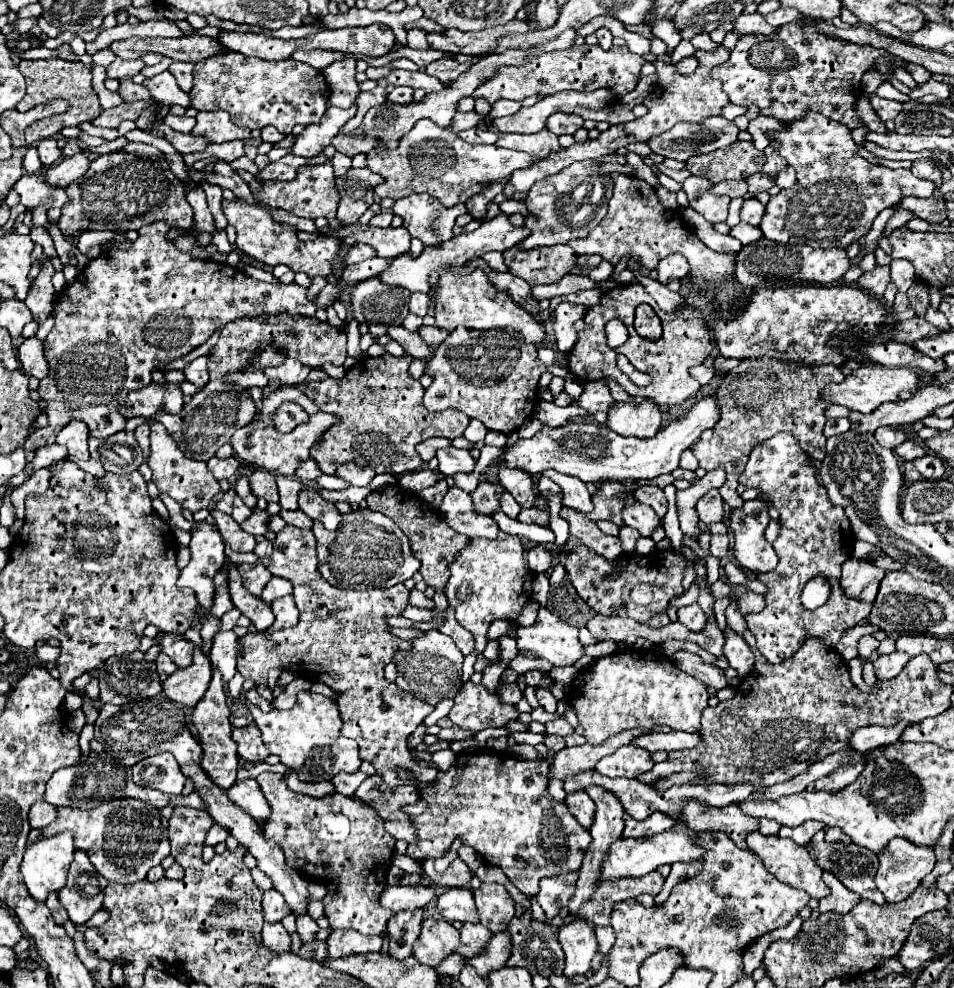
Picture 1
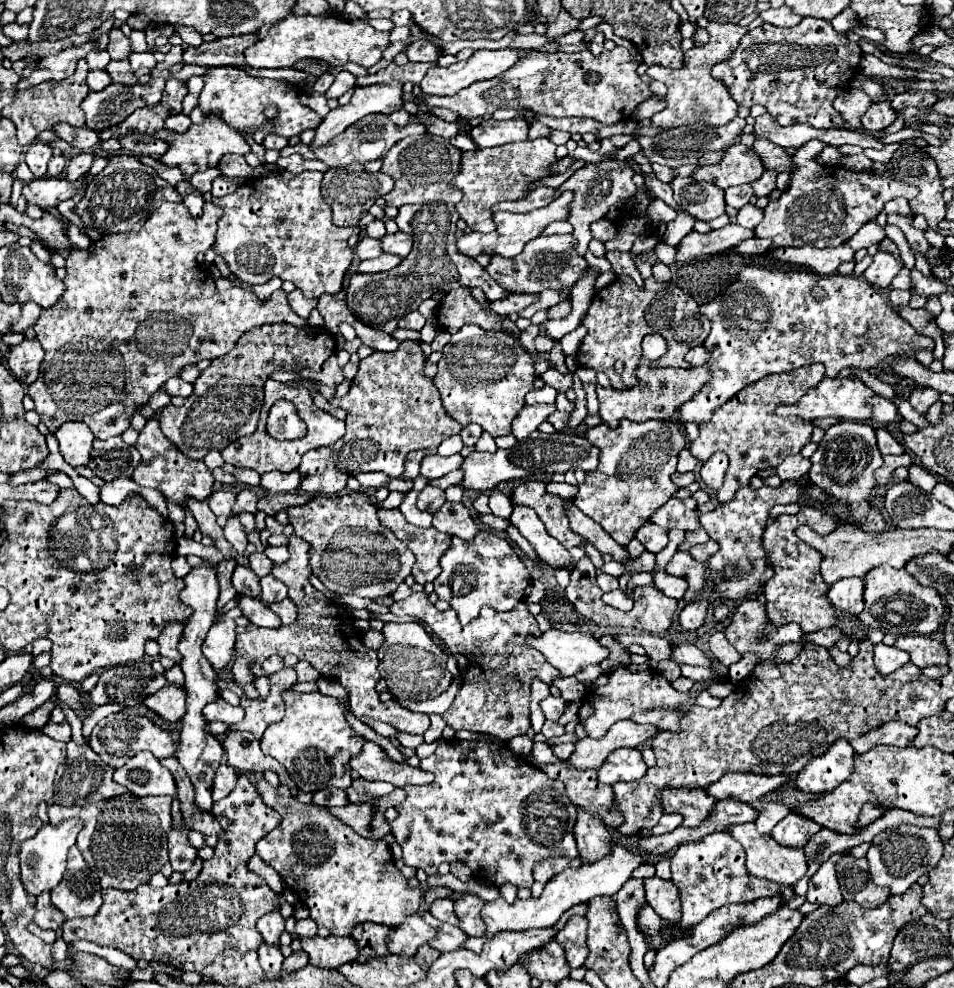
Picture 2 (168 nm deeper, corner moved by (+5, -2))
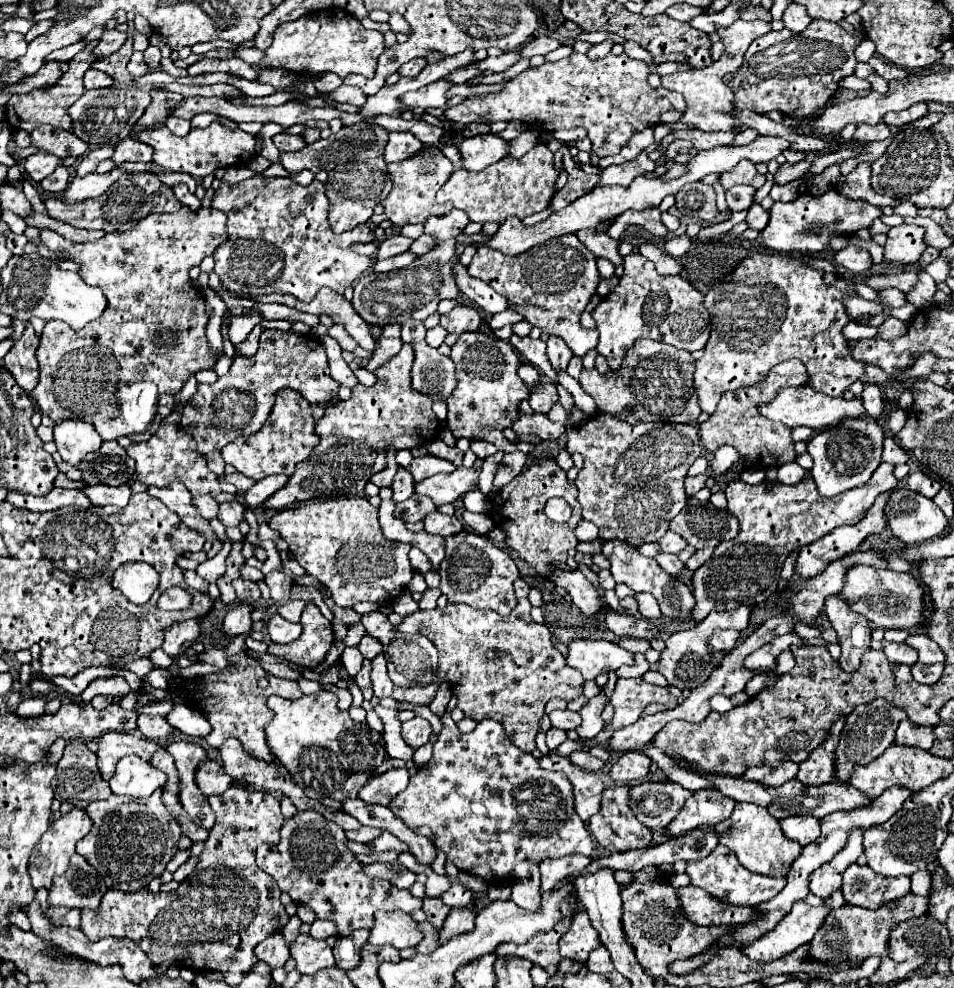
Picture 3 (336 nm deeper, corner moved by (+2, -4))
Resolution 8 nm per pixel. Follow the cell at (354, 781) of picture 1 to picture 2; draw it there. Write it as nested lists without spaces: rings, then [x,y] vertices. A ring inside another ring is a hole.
[[[355,778],[353,784],[351,784],[351,788],[347,788],[345,792],[347,792],[349,802],[359,804],[359,802],[381,798],[383,794],[389,794],[393,790],[395,790],[395,786],[391,786],[387,782],[367,782],[363,778]]]

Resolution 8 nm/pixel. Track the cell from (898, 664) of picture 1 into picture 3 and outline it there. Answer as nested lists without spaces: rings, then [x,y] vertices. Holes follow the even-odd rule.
[[[882,640],[882,652],[886,654],[886,658],[890,662],[898,662],[898,664],[914,664],[918,660],[918,654],[914,654],[912,646],[906,644],[896,644],[896,642],[886,642]]]

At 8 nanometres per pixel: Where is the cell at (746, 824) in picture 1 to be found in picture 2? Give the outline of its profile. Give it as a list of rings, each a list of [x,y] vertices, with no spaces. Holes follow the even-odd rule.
[[[673,788],[663,790],[663,812],[679,812],[683,816],[683,826],[695,828],[699,820],[707,820],[707,812],[715,806],[715,798],[703,788]]]

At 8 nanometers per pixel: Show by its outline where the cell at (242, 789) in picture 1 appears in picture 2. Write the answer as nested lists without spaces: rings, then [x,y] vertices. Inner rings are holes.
[[[221,764],[217,770],[217,776],[215,776],[215,784],[213,784],[213,802],[219,802],[227,794],[231,794],[237,778],[239,778],[239,774],[235,772],[235,768],[231,768],[229,764]]]

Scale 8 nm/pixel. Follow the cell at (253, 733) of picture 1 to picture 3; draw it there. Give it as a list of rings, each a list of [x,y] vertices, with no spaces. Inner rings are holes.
[[[228,738],[228,740],[220,746],[220,758],[222,758],[222,768],[224,768],[224,772],[226,772],[232,780],[250,784],[250,786],[254,786],[254,788],[258,788],[258,790],[264,788],[264,790],[270,790],[270,792],[282,792],[284,796],[288,796],[288,798],[292,800],[292,804],[294,804],[298,810],[318,810],[320,814],[324,814],[324,818],[330,818],[332,822],[338,822],[338,826],[342,826],[344,830],[352,830],[352,828],[358,826],[358,820],[352,818],[350,814],[338,812],[338,810],[334,810],[334,808],[328,808],[328,806],[320,804],[318,800],[308,798],[308,796],[302,792],[302,788],[300,788],[298,784],[294,784],[294,780],[290,778],[290,772],[288,772],[284,766],[280,766],[280,764],[276,764],[276,762],[270,762],[270,764],[268,764],[268,762],[262,762],[262,760],[256,760],[256,758],[248,756],[248,754],[244,752],[242,744],[240,744],[236,738]]]

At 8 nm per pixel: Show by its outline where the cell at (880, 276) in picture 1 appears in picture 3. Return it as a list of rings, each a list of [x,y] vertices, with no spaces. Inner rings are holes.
[[[900,224],[890,228],[886,248],[886,262],[888,264],[912,264],[916,262],[922,252],[926,250],[924,244],[924,228],[922,226],[908,226]]]

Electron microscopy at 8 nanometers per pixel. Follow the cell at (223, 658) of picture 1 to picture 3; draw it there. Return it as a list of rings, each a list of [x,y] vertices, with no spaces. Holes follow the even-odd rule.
[[[250,604],[232,606],[222,622],[224,634],[228,634],[228,636],[248,634],[252,630],[252,610],[254,610],[254,606],[250,606]]]

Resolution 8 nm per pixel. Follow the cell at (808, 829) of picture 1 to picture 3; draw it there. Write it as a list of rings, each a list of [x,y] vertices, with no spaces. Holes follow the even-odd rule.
[[[794,816],[780,820],[784,834],[790,840],[796,840],[800,846],[814,842],[820,836],[820,820],[814,816]]]

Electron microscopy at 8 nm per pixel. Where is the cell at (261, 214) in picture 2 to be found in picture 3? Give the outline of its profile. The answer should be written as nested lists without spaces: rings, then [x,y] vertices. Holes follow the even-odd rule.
[[[256,174],[256,176],[252,176],[252,178],[244,180],[244,182],[238,182],[238,184],[222,182],[222,184],[220,184],[220,188],[218,188],[218,190],[214,192],[214,196],[212,196],[212,208],[222,210],[222,212],[228,216],[228,220],[226,220],[226,234],[228,234],[228,240],[226,240],[224,244],[220,244],[220,246],[218,246],[218,250],[214,252],[214,260],[216,260],[214,272],[218,274],[220,284],[224,286],[224,290],[230,290],[230,292],[234,292],[234,294],[248,294],[248,296],[264,296],[264,294],[292,294],[292,296],[294,296],[294,298],[298,298],[300,302],[310,302],[310,300],[318,294],[318,290],[320,290],[322,286],[328,286],[328,288],[332,288],[334,292],[344,294],[344,290],[346,290],[348,286],[352,286],[358,278],[362,278],[362,276],[364,276],[364,272],[370,268],[370,262],[372,262],[372,260],[370,260],[368,256],[356,254],[356,252],[352,250],[352,244],[368,244],[368,242],[374,242],[376,238],[374,238],[374,232],[372,232],[372,226],[370,226],[370,224],[362,224],[362,226],[358,226],[358,228],[354,228],[354,230],[350,230],[350,232],[334,234],[334,232],[330,230],[330,224],[328,224],[330,200],[326,198],[324,184],[320,184],[318,180],[314,180],[310,186],[300,186],[300,184],[296,184],[296,182],[294,182],[294,180],[290,180],[290,178],[266,178],[266,176]]]

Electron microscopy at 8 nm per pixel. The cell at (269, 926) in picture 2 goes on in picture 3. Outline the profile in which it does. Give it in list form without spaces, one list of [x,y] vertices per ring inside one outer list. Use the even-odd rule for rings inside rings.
[[[272,934],[254,948],[254,956],[258,958],[258,962],[268,964],[270,968],[282,968],[286,960],[290,958],[290,952],[288,952],[284,936]]]

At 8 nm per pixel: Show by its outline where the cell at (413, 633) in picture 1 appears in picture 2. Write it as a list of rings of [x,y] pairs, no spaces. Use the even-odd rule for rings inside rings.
[[[367,630],[367,632],[363,632],[363,640],[365,640],[365,644],[369,648],[377,650],[381,646],[381,642],[383,642],[383,632],[381,630]]]

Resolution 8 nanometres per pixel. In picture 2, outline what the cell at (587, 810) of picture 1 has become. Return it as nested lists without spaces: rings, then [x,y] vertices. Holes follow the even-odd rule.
[[[577,808],[577,822],[575,822],[573,834],[577,840],[579,856],[585,864],[595,862],[609,852],[611,834],[597,814],[583,812],[581,808]]]

